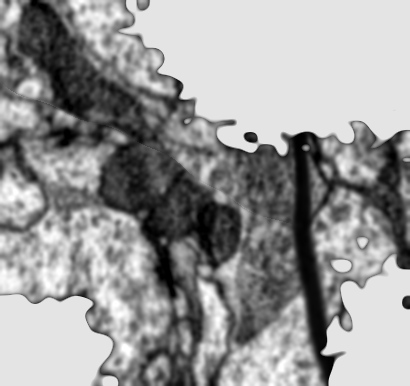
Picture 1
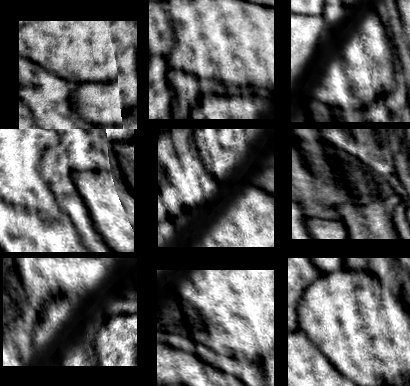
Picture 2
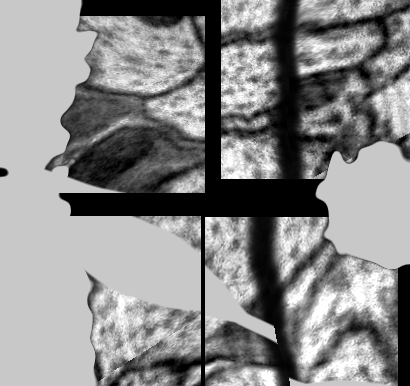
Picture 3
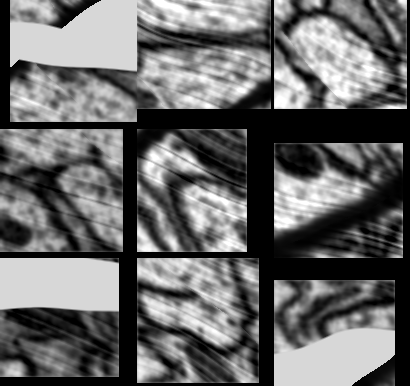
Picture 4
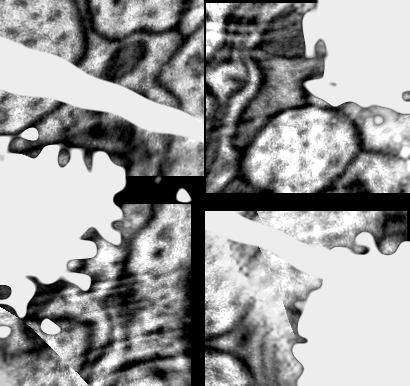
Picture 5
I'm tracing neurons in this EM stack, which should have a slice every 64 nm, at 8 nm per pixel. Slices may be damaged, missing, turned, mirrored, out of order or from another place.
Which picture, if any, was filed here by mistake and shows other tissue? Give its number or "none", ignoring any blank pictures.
1

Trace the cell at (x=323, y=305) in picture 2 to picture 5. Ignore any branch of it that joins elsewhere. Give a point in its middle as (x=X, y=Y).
(x=304, y=147)

